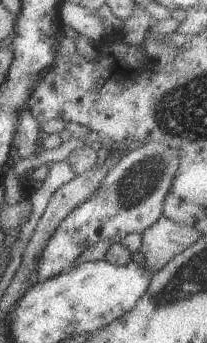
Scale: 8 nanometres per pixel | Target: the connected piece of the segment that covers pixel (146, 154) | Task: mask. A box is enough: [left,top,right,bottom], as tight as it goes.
[37,141,180,283]

